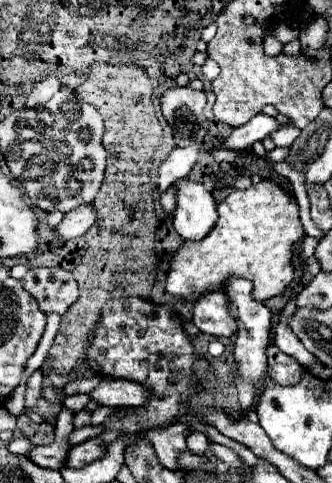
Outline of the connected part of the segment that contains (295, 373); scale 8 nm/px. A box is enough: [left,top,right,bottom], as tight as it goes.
[268,344,304,386]

